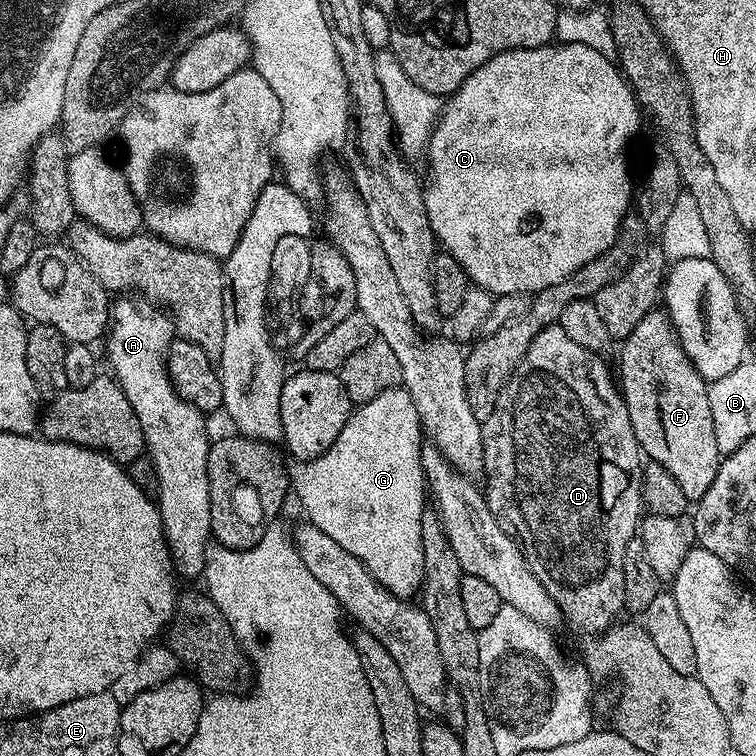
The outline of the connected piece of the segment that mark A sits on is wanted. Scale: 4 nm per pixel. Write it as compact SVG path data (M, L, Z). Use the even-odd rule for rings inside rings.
M120 298L111 305L110 323L106 329L108 340L108 360L112 363L111 371L121 390L126 394L138 422L142 426L146 455L158 470L158 490L155 499L158 501L164 537L168 550L172 554L175 571L181 577L199 577L204 571L206 550L212 535L210 518L210 482L208 481L208 445L210 435L204 425L205 413L199 412L190 402L186 402L176 392L172 379L168 377L168 348L174 339L172 317L163 307L140 298Z

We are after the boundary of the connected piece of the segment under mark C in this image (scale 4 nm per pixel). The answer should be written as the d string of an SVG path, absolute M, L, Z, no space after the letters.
M549 42L541 48L515 48L506 50L490 62L478 66L470 78L460 85L457 92L447 97L436 128L428 140L426 161L428 160L428 181L422 184L424 205L430 226L434 230L439 247L452 255L466 270L469 281L477 288L484 288L493 296L506 294L535 294L570 278L586 262L594 262L616 243L620 229L634 200L634 180L628 173L628 140L636 136L642 121L642 109L632 95L631 87L624 79L619 67L609 57L590 50L581 44L561 44Z

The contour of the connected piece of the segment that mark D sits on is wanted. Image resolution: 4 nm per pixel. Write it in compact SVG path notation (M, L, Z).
M559 323L552 324L549 328L544 328L534 338L534 342L530 346L530 350L522 358L520 365L514 370L514 374L504 384L499 394L496 395L496 403L492 406L492 413L490 418L482 421L482 450L484 451L484 471L482 473L483 479L488 479L488 488L483 489L485 498L488 499L488 509L490 514L494 514L494 518L498 522L498 526L502 526L502 530L506 530L506 534L512 537L520 546L521 552L524 554L524 561L528 564L528 569L534 574L534 578L538 578L538 582L542 582L542 586L546 586L546 590L550 594L550 598L554 598L556 607L559 608L561 617L566 621L570 627L578 632L592 632L588 634L599 634L604 632L607 628L611 628L616 616L619 612L625 611L624 607L624 559L626 558L626 546L631 540L637 539L640 521L642 519L642 501L640 499L640 469L642 467L642 453L640 451L640 443L634 434L634 426L630 426L630 414L628 407L624 401L624 397L618 387L617 381L608 373L608 368L604 365L603 355L591 352L586 346L578 346L578 342L574 342L574 338L570 338L570 334L566 334L566 330L560 328Z

